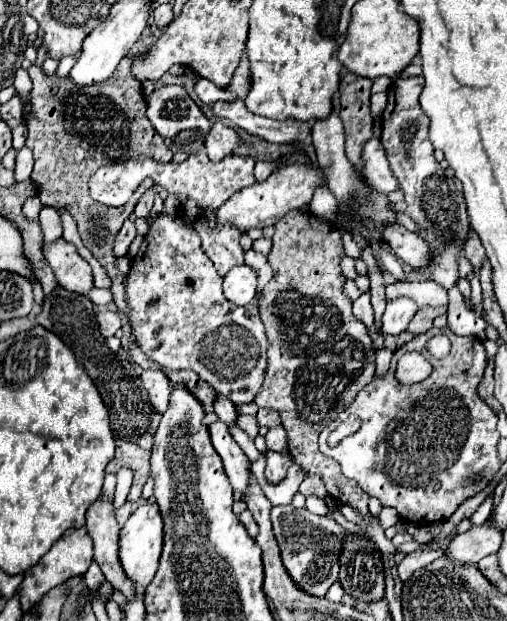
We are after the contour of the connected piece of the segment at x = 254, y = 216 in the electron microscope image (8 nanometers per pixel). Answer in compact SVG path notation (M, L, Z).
M292 164L292 166L278 168L264 182L242 188L234 196L230 196L230 200L226 200L216 212L218 222L220 224L230 222L240 232L248 232L252 228L272 226L282 216L286 216L286 212L298 210L302 204L308 204L312 194L314 194L314 188L322 182L324 182L322 170L316 170L316 168L310 168L310 166L304 166L304 164Z

